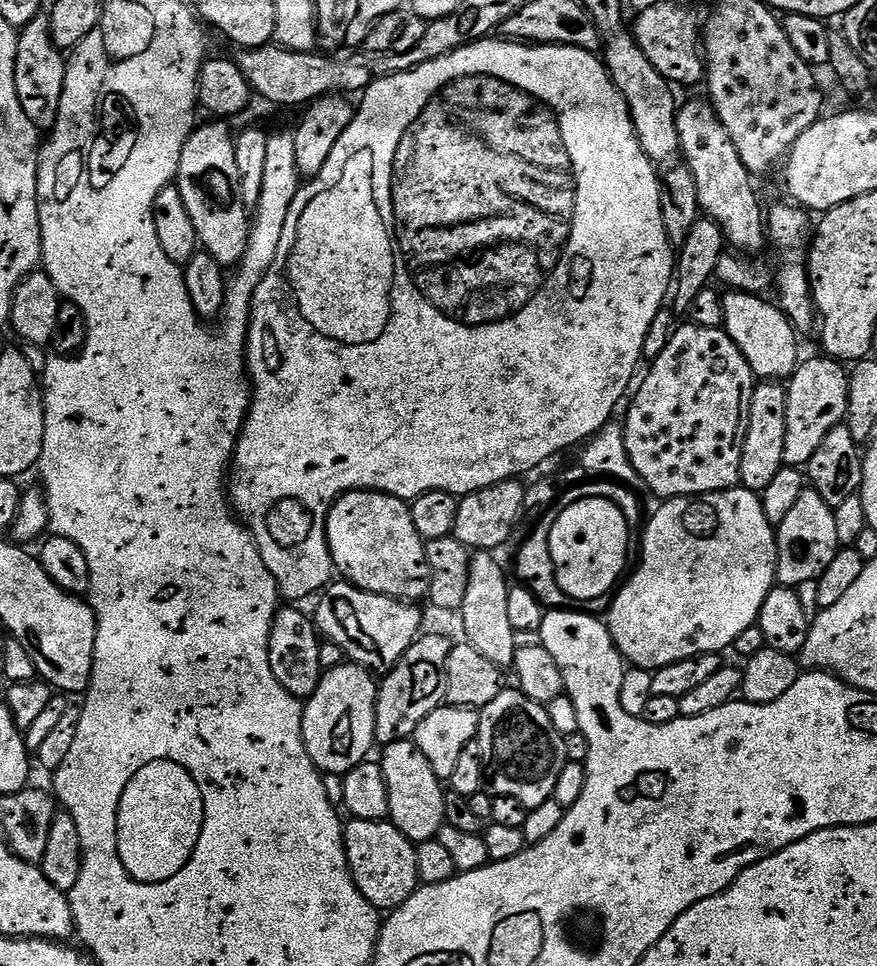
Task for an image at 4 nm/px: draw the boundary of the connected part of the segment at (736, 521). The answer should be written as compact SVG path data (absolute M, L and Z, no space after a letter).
M737 486L728 488L724 492L711 492L701 496L679 496L673 500L663 501L659 506L661 508L653 514L652 521L649 522L648 529L644 532L644 549L640 552L640 565L637 566L636 573L632 577L629 575L623 581L619 591L611 597L612 604L610 600L610 607L606 612L608 633L612 635L612 641L616 644L621 657L625 661L629 660L627 662L629 665L649 670L670 666L674 662L685 660L691 656L703 656L706 652L720 654L723 653L723 648L731 649L736 643L738 634L742 634L742 630L746 630L759 621L762 602L766 602L770 590L777 587L778 584L776 578L776 561L778 559L776 533L774 526L768 521L762 510L762 502L757 493L751 492L749 488Z

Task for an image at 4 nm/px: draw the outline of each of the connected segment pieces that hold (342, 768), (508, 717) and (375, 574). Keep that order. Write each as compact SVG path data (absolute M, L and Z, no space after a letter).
M345 662L336 668L329 668L318 682L318 690L307 697L304 704L304 745L310 758L316 763L321 773L332 773L343 777L344 773L354 770L359 764L369 759L368 751L376 744L376 701L378 699L378 684L373 673L361 664Z
M505 687L498 698L480 712L480 753L484 759L484 778L491 795L518 798L522 806L531 810L552 799L554 786L558 786L558 774L562 774L569 759L565 737L554 730L547 707L512 688Z
M357 490L355 492L346 492L343 496L339 496L337 500L332 501L332 508L328 511L328 549L332 555L332 562L337 573L340 572L345 581L350 582L355 588L361 588L367 592L374 594L382 594L383 596L395 596L396 599L405 602L420 602L429 595L429 581L431 578L430 566L427 564L427 556L424 553L425 541L418 534L418 530L414 526L414 518L412 517L411 507L405 501L400 500L397 496L391 496L385 492L370 492L367 490Z

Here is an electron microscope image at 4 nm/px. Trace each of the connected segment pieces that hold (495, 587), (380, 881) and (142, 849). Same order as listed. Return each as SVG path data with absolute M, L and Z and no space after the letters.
M476 550L471 553L469 562L469 582L466 585L465 600L462 602L458 617L464 623L463 639L478 650L484 658L490 658L494 666L501 670L511 669L516 649L518 634L510 626L509 606L507 600L510 581L504 573L504 568L495 560L493 553L488 550Z
M349 819L344 826L344 849L348 865L352 871L352 881L358 886L358 890L366 898L366 902L373 904L377 910L395 910L405 904L420 884L418 874L418 858L416 857L416 845L407 840L388 820L358 820Z
M159 755L158 758L148 759L146 770L142 774L137 773L137 776L128 779L121 795L122 801L116 803L116 816L112 816L112 820L116 824L116 856L119 859L119 866L129 875L130 881L142 882L142 886L159 886L159 884L175 880L178 874L184 872L184 867L190 858L194 858L197 854L197 849L200 848L199 839L202 838L206 827L206 801L204 801L204 787L202 787L201 779L196 778L193 767L186 766L180 760L174 762L169 755Z

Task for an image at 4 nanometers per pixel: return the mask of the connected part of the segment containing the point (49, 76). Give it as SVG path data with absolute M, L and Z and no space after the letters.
M41 14L33 18L26 27L19 29L16 42L16 65L14 66L14 86L18 90L18 102L22 102L22 110L30 122L41 130L50 130L58 118L58 106L62 102L62 90L66 82L66 56L61 49L56 47L52 40L52 31L48 25L48 16Z

